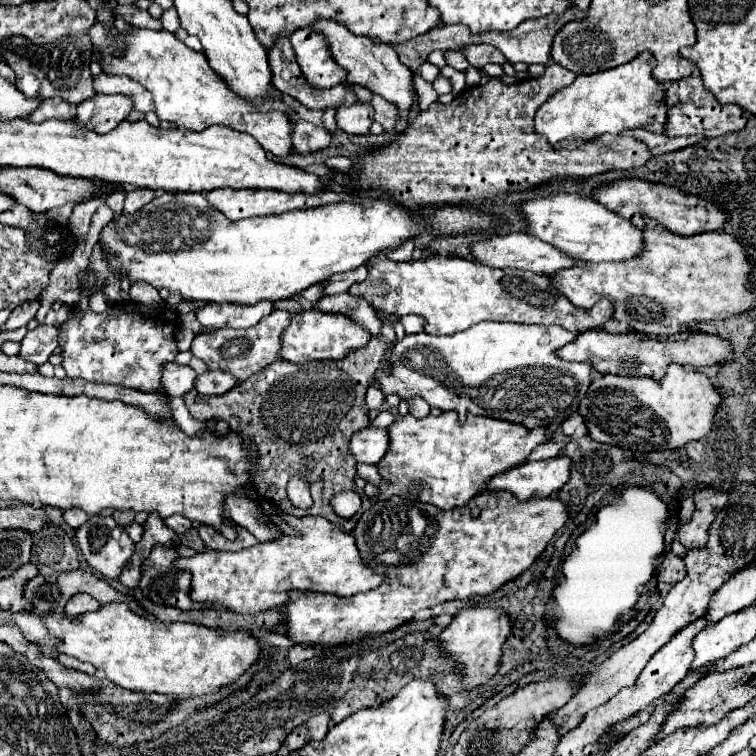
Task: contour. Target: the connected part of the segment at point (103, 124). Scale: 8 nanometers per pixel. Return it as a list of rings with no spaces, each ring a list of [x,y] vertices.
[[[96,94],[78,104],[76,122],[80,122],[82,126],[86,126],[90,130],[96,130],[96,132],[110,132],[122,120],[128,118],[132,108],[134,108],[134,104],[132,104],[130,96]]]

